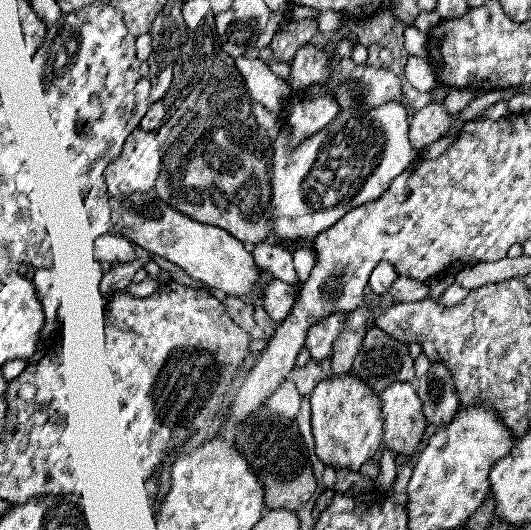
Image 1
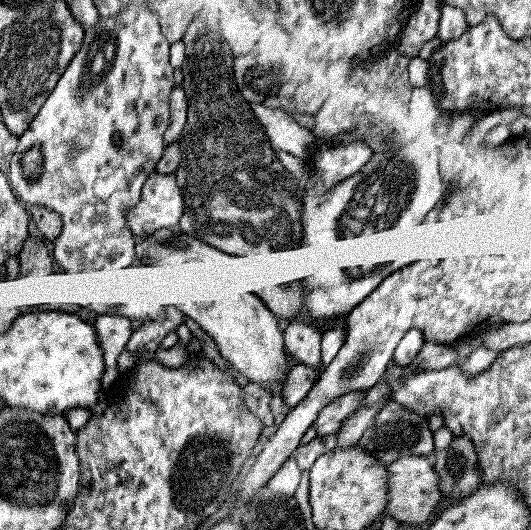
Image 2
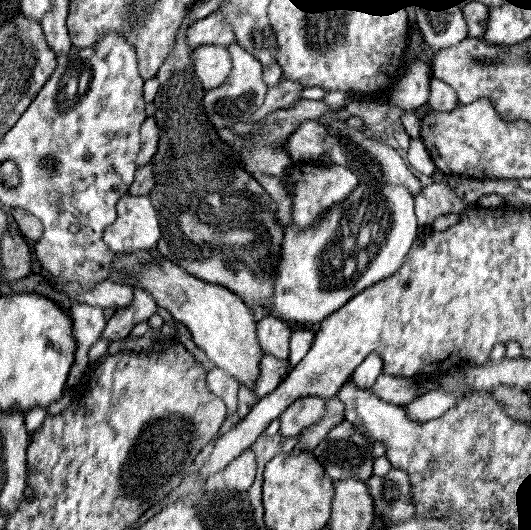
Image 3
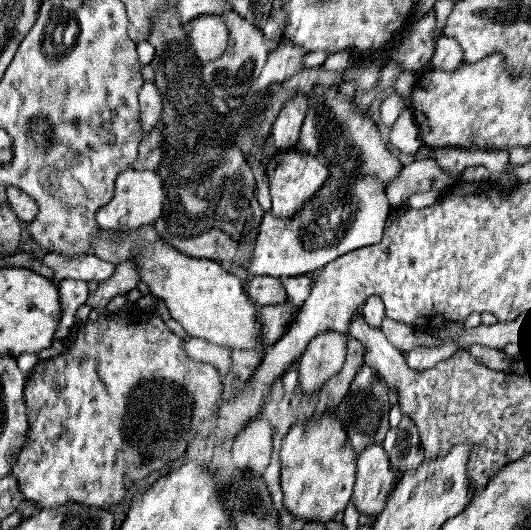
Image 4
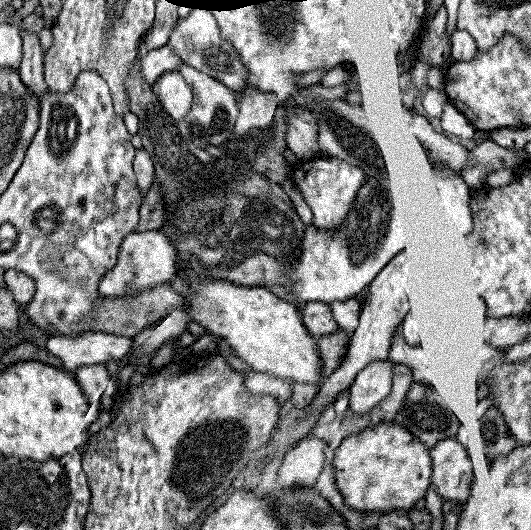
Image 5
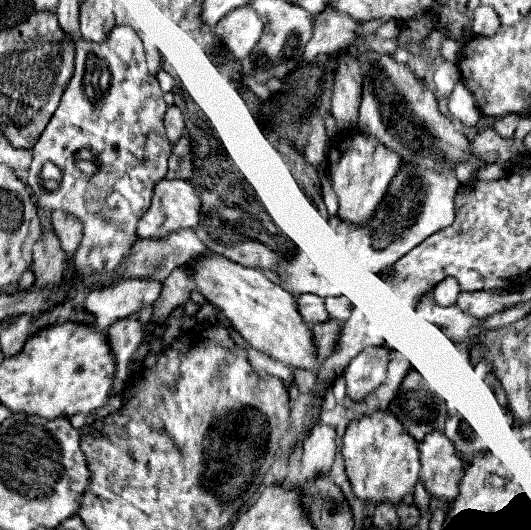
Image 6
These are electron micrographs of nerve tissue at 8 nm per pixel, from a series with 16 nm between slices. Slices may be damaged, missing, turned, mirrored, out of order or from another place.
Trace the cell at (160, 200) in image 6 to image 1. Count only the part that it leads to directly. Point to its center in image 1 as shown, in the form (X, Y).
(138, 167)

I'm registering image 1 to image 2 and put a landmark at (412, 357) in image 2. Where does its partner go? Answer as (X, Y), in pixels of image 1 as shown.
(387, 287)

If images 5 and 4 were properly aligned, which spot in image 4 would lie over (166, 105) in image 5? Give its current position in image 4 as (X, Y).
(195, 47)

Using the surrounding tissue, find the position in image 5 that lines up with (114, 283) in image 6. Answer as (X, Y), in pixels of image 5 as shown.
(75, 334)

